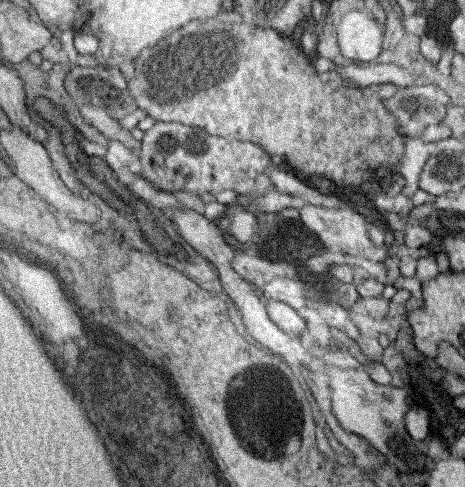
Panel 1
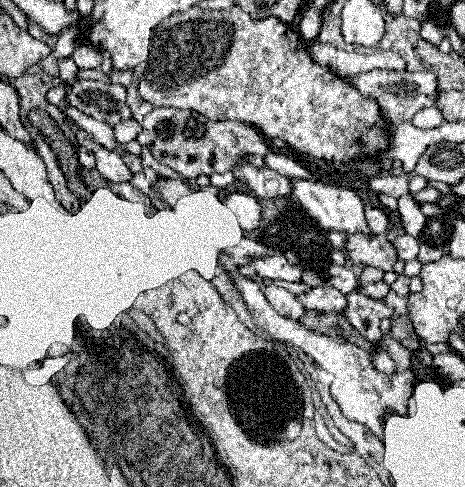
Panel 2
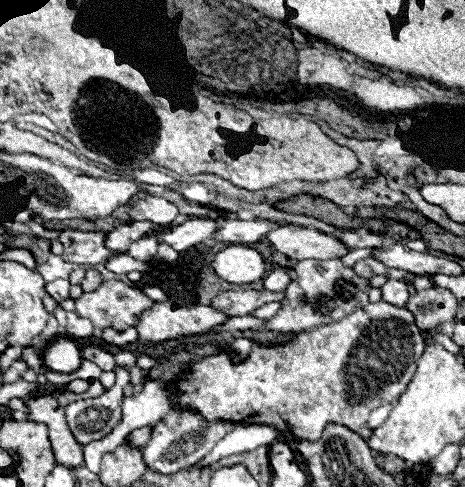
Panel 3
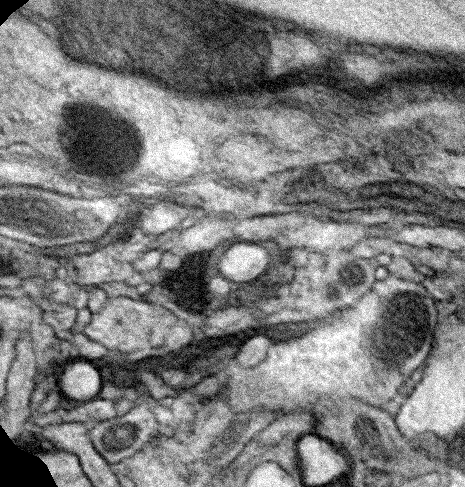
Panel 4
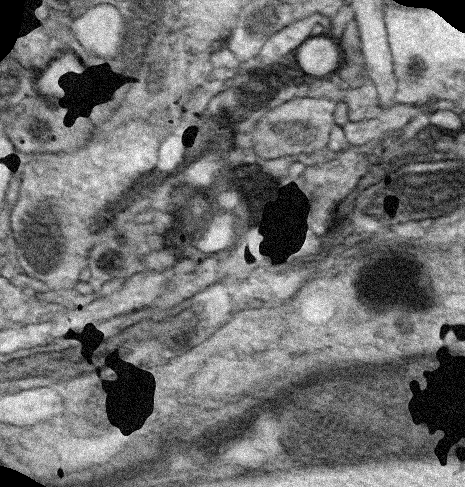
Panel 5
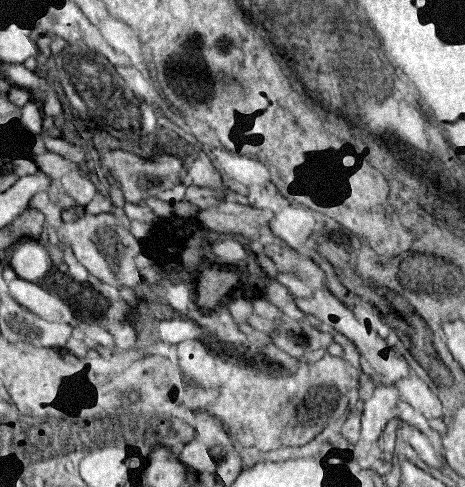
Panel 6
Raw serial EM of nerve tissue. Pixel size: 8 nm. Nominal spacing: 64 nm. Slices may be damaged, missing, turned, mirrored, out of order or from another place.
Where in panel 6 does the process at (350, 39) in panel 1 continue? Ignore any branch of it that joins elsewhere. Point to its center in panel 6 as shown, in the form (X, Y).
(102, 470)

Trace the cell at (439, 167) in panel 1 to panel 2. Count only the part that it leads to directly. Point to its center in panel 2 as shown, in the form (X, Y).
(446, 163)

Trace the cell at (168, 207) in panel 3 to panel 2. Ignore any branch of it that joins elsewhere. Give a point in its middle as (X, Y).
(285, 304)

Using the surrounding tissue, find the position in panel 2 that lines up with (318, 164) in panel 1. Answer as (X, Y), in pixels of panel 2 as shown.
(318, 150)

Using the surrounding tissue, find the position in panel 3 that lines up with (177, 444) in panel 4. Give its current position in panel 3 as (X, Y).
(148, 433)

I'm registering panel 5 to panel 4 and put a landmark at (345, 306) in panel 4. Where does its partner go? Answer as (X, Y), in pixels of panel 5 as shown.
(105, 231)

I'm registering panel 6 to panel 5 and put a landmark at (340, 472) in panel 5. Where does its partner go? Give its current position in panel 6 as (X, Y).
(383, 36)

